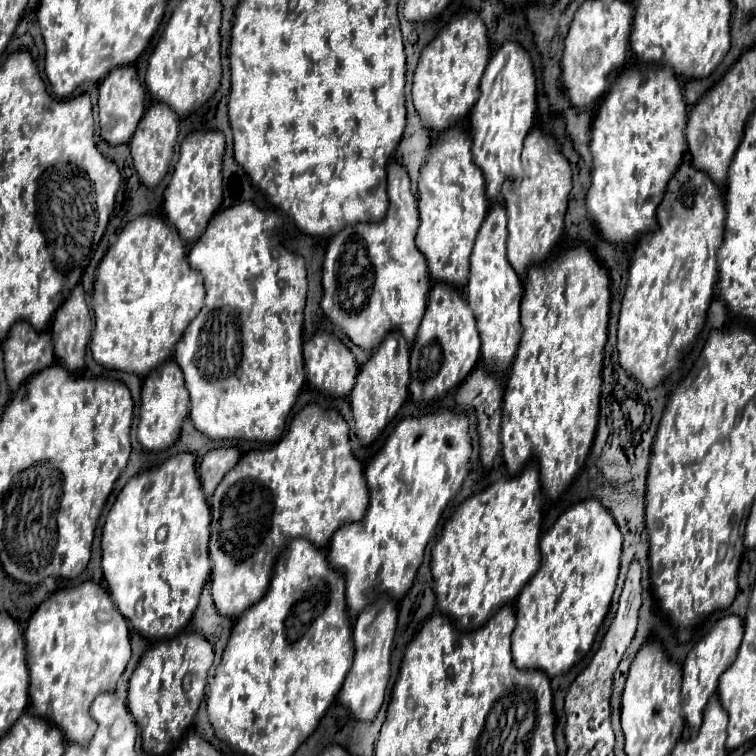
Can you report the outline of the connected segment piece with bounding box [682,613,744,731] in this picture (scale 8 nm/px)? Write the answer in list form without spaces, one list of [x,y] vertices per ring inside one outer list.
[[[726,615],[722,619],[718,619],[714,623],[714,627],[690,649],[686,661],[684,661],[684,677],[682,677],[682,709],[686,715],[686,721],[690,725],[692,731],[698,731],[700,723],[702,723],[702,711],[704,705],[708,703],[708,699],[716,693],[718,687],[718,677],[720,673],[728,667],[728,663],[732,663],[732,659],[736,657],[736,651],[740,647],[742,641],[742,631],[744,631],[744,623],[740,615]]]

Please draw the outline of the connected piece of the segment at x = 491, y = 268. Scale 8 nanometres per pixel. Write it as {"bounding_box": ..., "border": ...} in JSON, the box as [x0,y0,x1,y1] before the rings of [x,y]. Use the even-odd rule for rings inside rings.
{"bounding_box":[466,205,524,375],"border":[[[494,205],[478,231],[476,245],[470,255],[470,275],[466,285],[466,299],[474,311],[482,339],[482,361],[488,369],[498,369],[504,375],[512,365],[522,335],[520,301],[524,293],[520,275],[516,275],[506,259],[506,235],[506,211],[502,205]]]}

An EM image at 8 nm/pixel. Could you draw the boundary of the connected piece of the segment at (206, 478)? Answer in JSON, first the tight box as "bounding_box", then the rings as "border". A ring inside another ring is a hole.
{"bounding_box":[198,447,242,497],"border":[[[222,447],[222,449],[212,449],[202,457],[198,473],[206,497],[212,497],[214,489],[218,487],[222,477],[238,463],[240,455],[242,453],[238,447]]]}

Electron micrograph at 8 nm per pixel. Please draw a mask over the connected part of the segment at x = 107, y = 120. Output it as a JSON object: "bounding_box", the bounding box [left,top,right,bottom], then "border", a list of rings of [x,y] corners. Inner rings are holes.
{"bounding_box":[98,65,146,143],"border":[[[122,65],[114,67],[100,83],[100,101],[98,101],[98,117],[100,117],[100,135],[108,143],[128,143],[134,135],[134,129],[144,113],[144,101],[146,101],[146,89],[138,81],[138,73],[134,65]]]}

